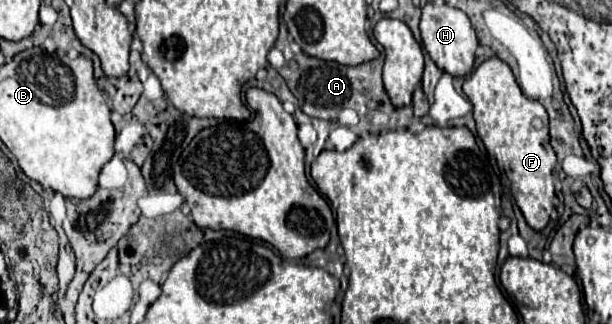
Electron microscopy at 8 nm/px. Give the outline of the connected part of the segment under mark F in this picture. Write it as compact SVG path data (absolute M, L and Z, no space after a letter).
M499 58L485 60L465 80L463 92L473 104L473 118L481 142L489 155L495 156L499 168L509 178L511 192L527 224L541 232L549 222L549 214L553 212L553 182L557 166L556 154L549 146L549 122L545 108L537 100L523 96L511 68Z

